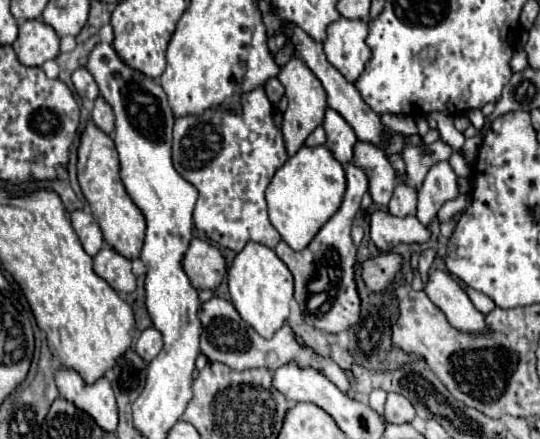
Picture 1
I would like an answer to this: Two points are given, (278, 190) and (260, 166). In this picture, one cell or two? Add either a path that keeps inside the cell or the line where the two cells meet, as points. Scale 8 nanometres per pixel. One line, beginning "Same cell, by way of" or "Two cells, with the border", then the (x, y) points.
Two cells, with the border (282, 242), (281, 235), (279, 235), (277, 229), (269, 221), (266, 190), (271, 184), (275, 173), (287, 162), (289, 157)

